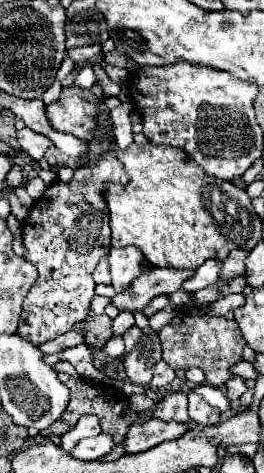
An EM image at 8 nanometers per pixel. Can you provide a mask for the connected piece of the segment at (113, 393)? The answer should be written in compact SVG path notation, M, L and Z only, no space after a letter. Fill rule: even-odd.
M59 374L61 382L81 382L81 386L69 386L71 390L71 402L65 410L65 430L59 434L71 430L77 420L85 414L99 416L101 420L101 432L109 434L115 444L121 444L125 440L125 432L129 430L131 422L125 420L125 414L129 410L129 400L115 390L113 386L101 386L101 384L91 384L83 386L83 378L73 378L69 374Z

